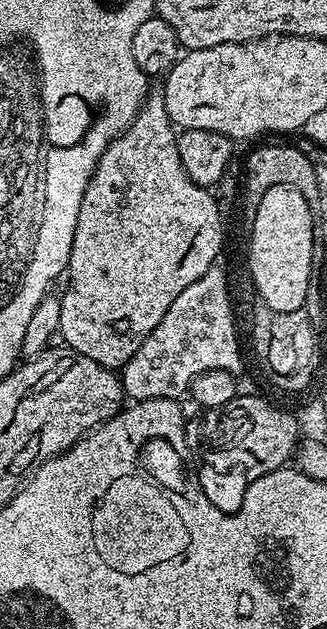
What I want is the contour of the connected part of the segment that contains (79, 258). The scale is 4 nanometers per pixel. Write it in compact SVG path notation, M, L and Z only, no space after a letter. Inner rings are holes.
M149 95L144 105L140 107L136 121L121 136L116 137L112 145L104 151L86 186L86 194L82 194L82 206L78 210L74 246L66 269L68 293L60 296L62 318L59 335L62 340L64 336L63 343L67 347L73 348L78 354L86 354L86 358L94 358L94 362L113 370L123 369L125 362L134 358L134 354L138 354L138 346L142 346L142 342L146 342L154 326L158 326L158 322L166 318L166 310L170 310L174 298L178 298L178 294L182 294L182 290L186 290L190 282L198 282L198 278L202 278L202 274L206 274L206 270L210 270L217 263L216 255L219 254L220 247L224 244L224 224L220 221L220 208L216 205L215 198L212 197L213 193L207 188L190 182L186 170L182 170L182 158L178 158L178 146L176 145L177 135L178 132L172 119L166 114L166 102L163 95Z

